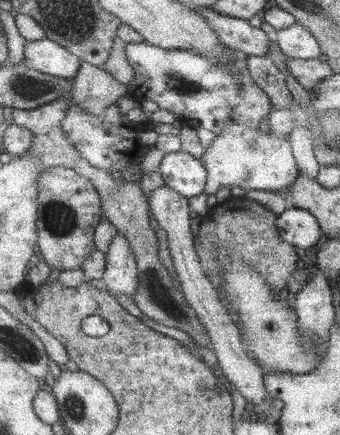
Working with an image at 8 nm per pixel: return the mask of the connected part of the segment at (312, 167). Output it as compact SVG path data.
M295 126L295 130L289 135L300 172L307 177L318 179L321 166L319 166L319 162L315 158L315 152L313 152L314 138L309 130L303 128L303 126Z

